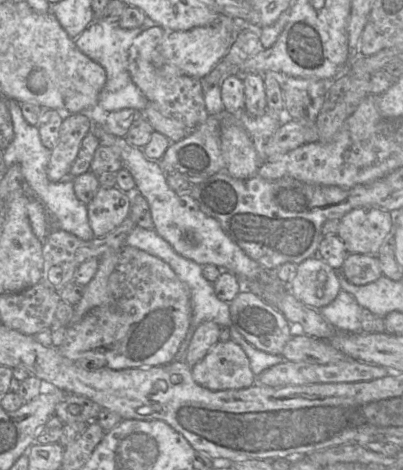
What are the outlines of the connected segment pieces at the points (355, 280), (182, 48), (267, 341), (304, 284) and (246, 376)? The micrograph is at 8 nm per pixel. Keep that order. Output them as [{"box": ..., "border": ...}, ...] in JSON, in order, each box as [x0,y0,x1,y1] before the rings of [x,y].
[{"box":[341,253,383,286],"border":[[[358,253],[347,255],[341,271],[356,286],[372,283],[383,275],[377,255]]]},{"box":[156,24,235,79],"border":[[[226,24],[201,26],[188,31],[167,32],[156,49],[167,62],[178,67],[186,75],[203,79],[227,55],[234,37],[235,31]]]},{"box":[227,289,292,355],"border":[[[247,289],[227,303],[233,326],[253,347],[281,355],[292,337],[290,323],[282,313]]]},{"box":[289,254,341,310],"border":[[[316,254],[297,265],[289,290],[305,305],[319,310],[336,298],[341,286],[337,271]]]},{"box":[192,340,256,390],"border":[[[233,340],[217,342],[206,356],[192,367],[192,378],[212,390],[238,390],[256,382],[249,359]]]}]

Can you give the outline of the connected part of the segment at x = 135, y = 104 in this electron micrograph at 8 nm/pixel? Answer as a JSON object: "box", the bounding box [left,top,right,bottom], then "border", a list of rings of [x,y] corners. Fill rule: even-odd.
{"box":[74,19,158,113],"border":[[[94,19],[90,25],[76,38],[74,42],[77,48],[86,56],[99,63],[106,72],[106,83],[98,97],[97,110],[101,113],[109,113],[122,109],[135,109],[143,112],[147,105],[147,99],[134,84],[128,71],[129,49],[134,39],[145,29],[158,26],[155,22],[147,20],[138,28],[124,29],[118,23],[107,23],[100,19]]]}

